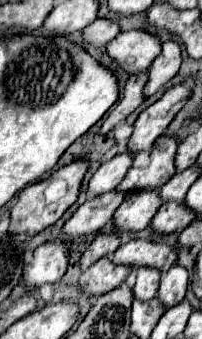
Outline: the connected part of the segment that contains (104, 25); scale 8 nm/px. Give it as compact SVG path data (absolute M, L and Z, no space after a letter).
M96 19L90 23L90 27L84 29L84 39L88 43L94 43L98 47L104 47L110 39L114 39L120 33L120 25L110 19Z

